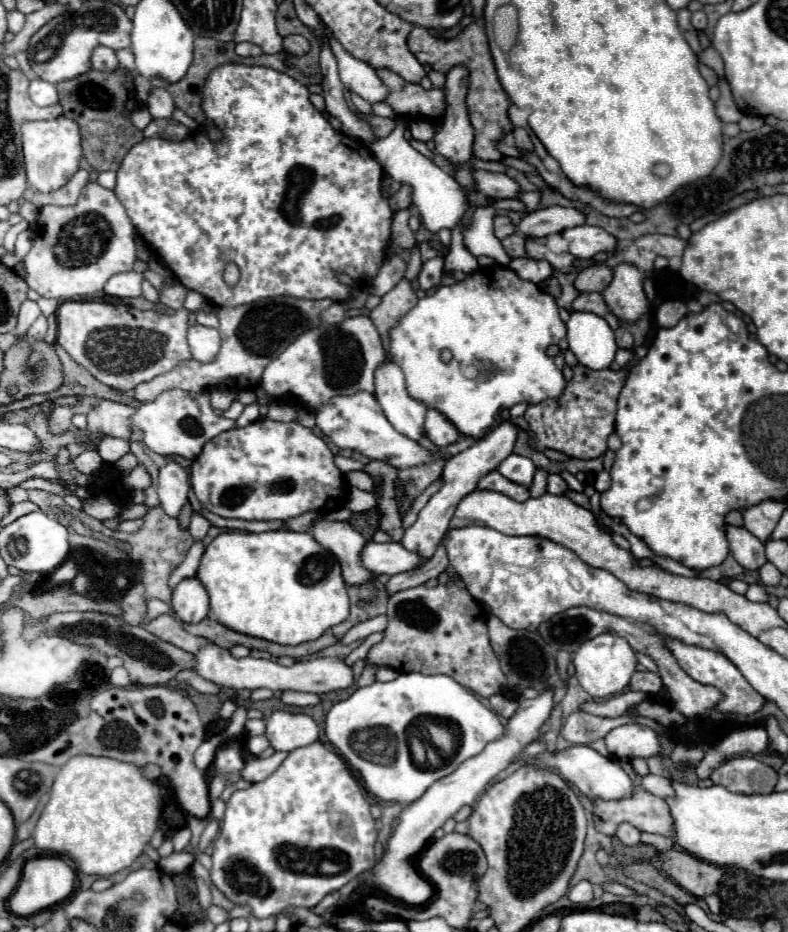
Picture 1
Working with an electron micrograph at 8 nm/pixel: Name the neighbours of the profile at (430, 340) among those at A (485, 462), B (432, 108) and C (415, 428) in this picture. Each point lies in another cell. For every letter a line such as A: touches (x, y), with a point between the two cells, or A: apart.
A: touches (491, 431)
B: apart
C: touches (405, 384)

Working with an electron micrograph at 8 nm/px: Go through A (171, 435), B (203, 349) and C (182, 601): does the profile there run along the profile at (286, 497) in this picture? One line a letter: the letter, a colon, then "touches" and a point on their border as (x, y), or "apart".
A: touches (210, 440)
B: apart
C: apart

